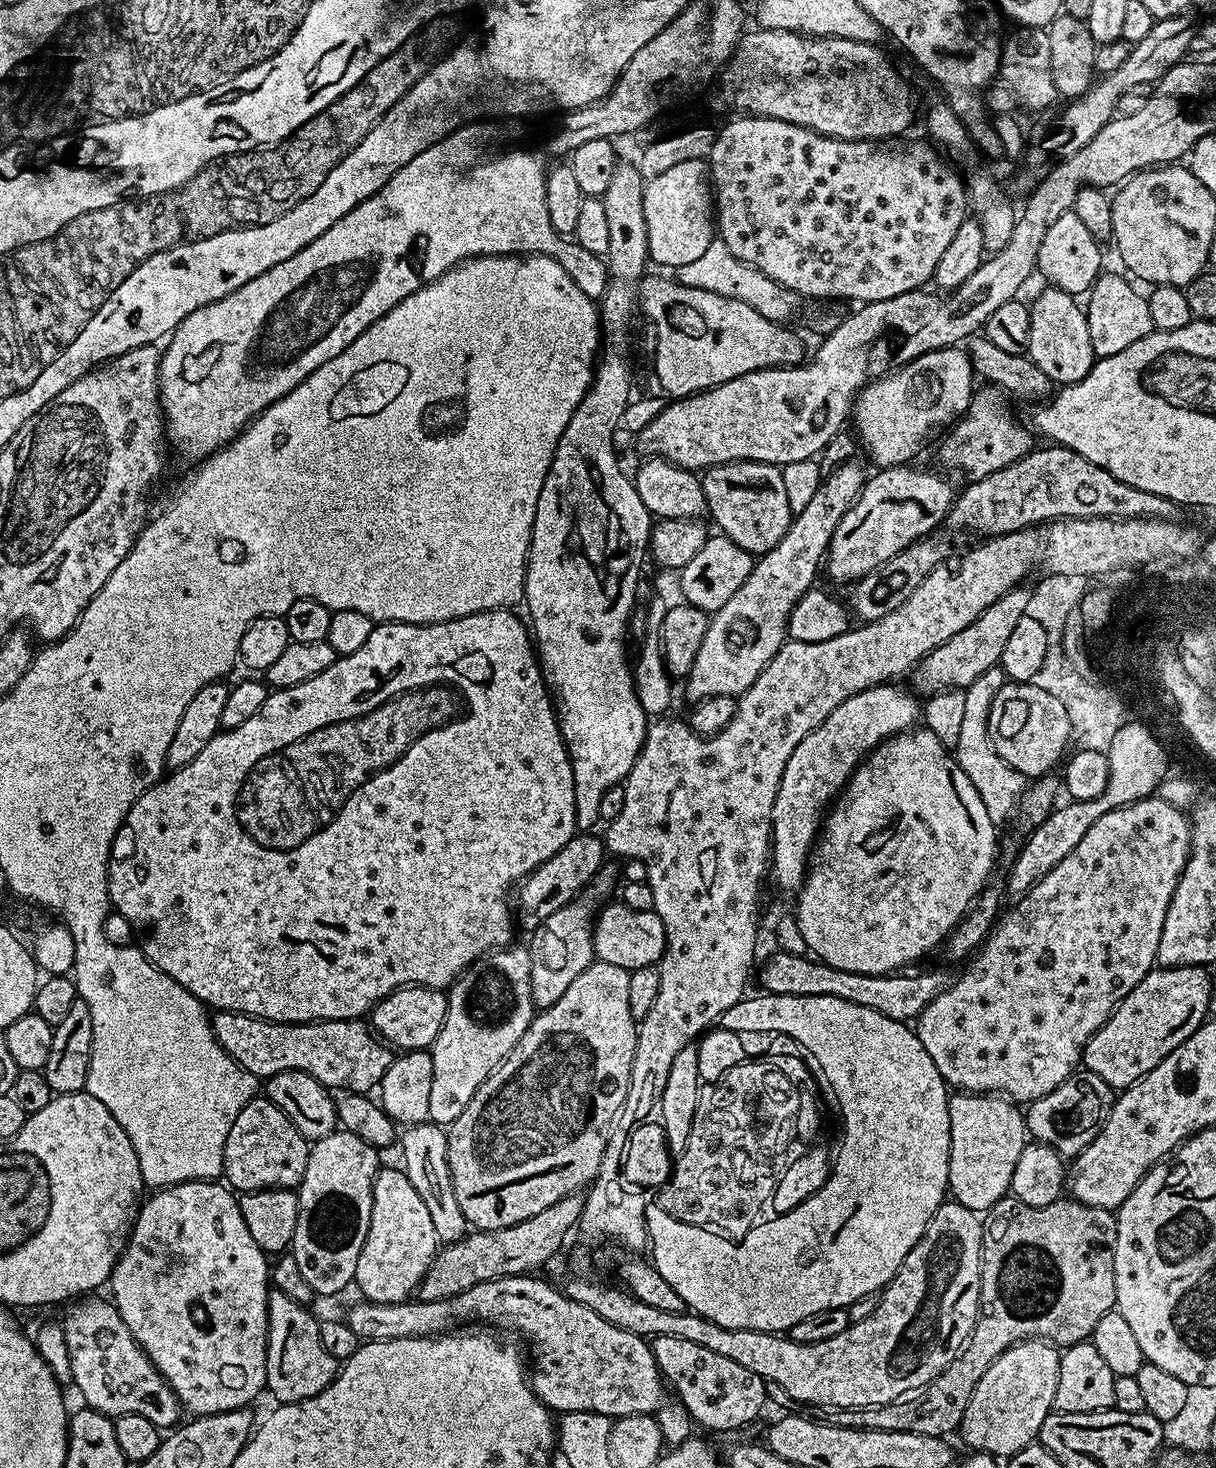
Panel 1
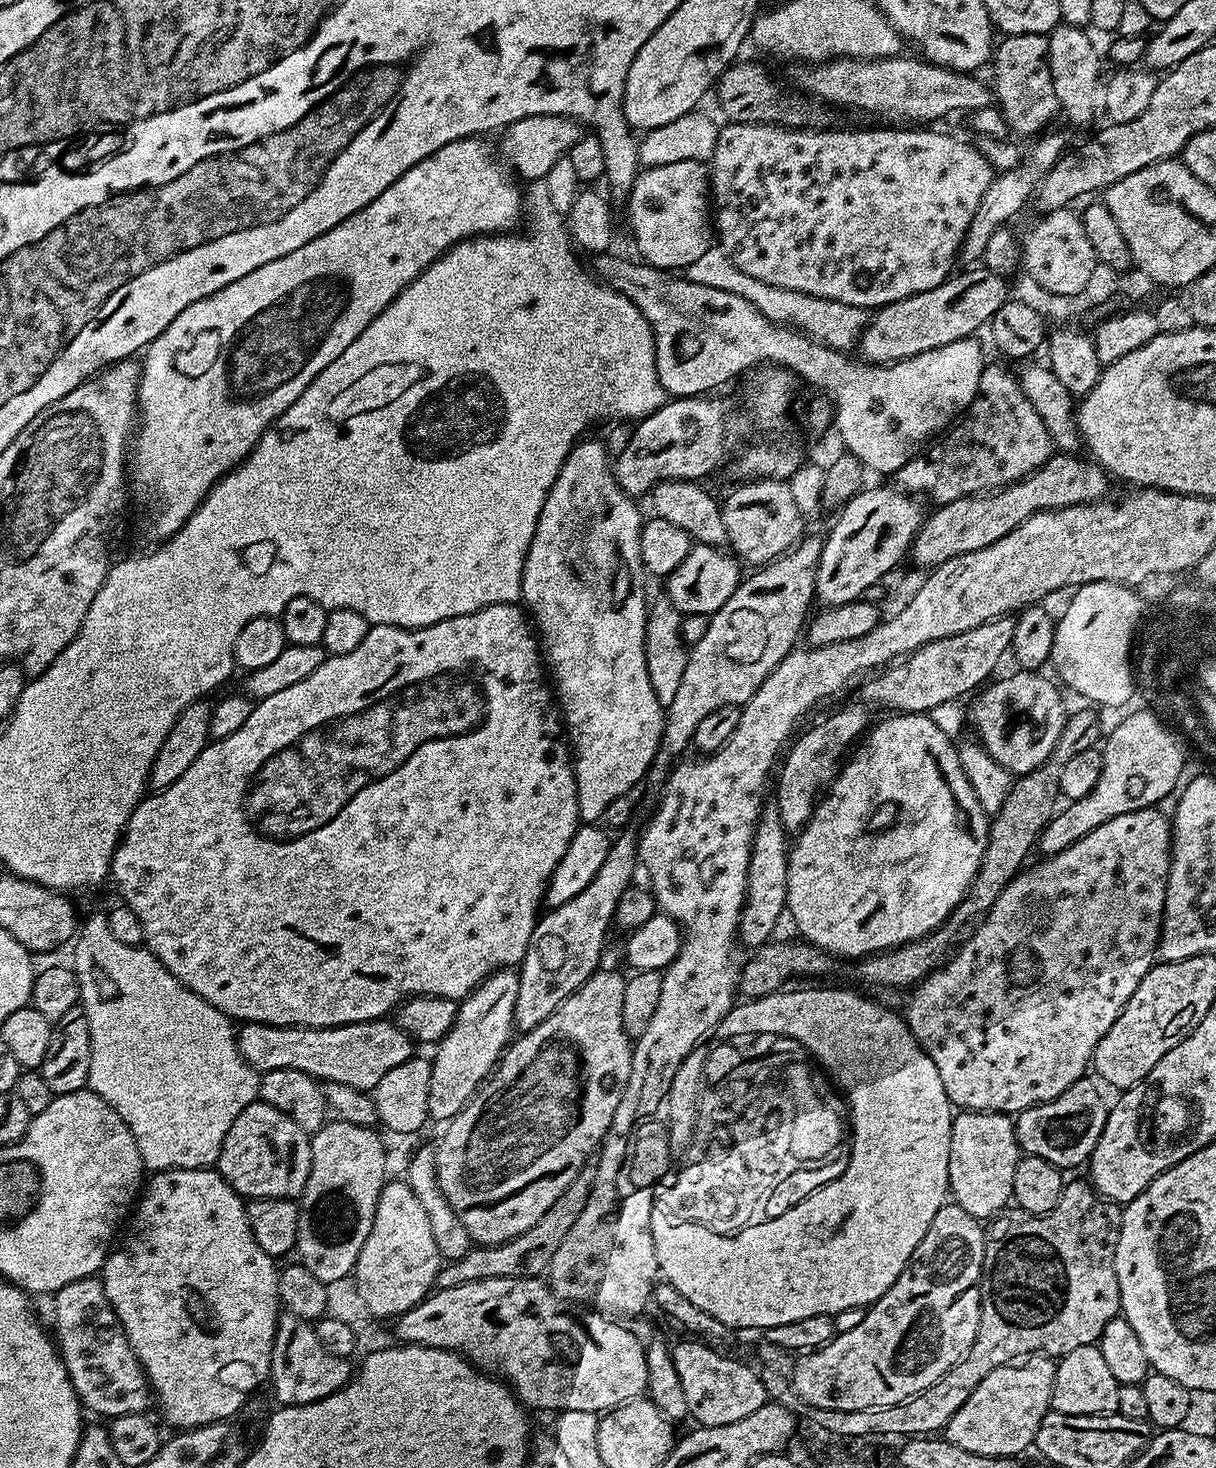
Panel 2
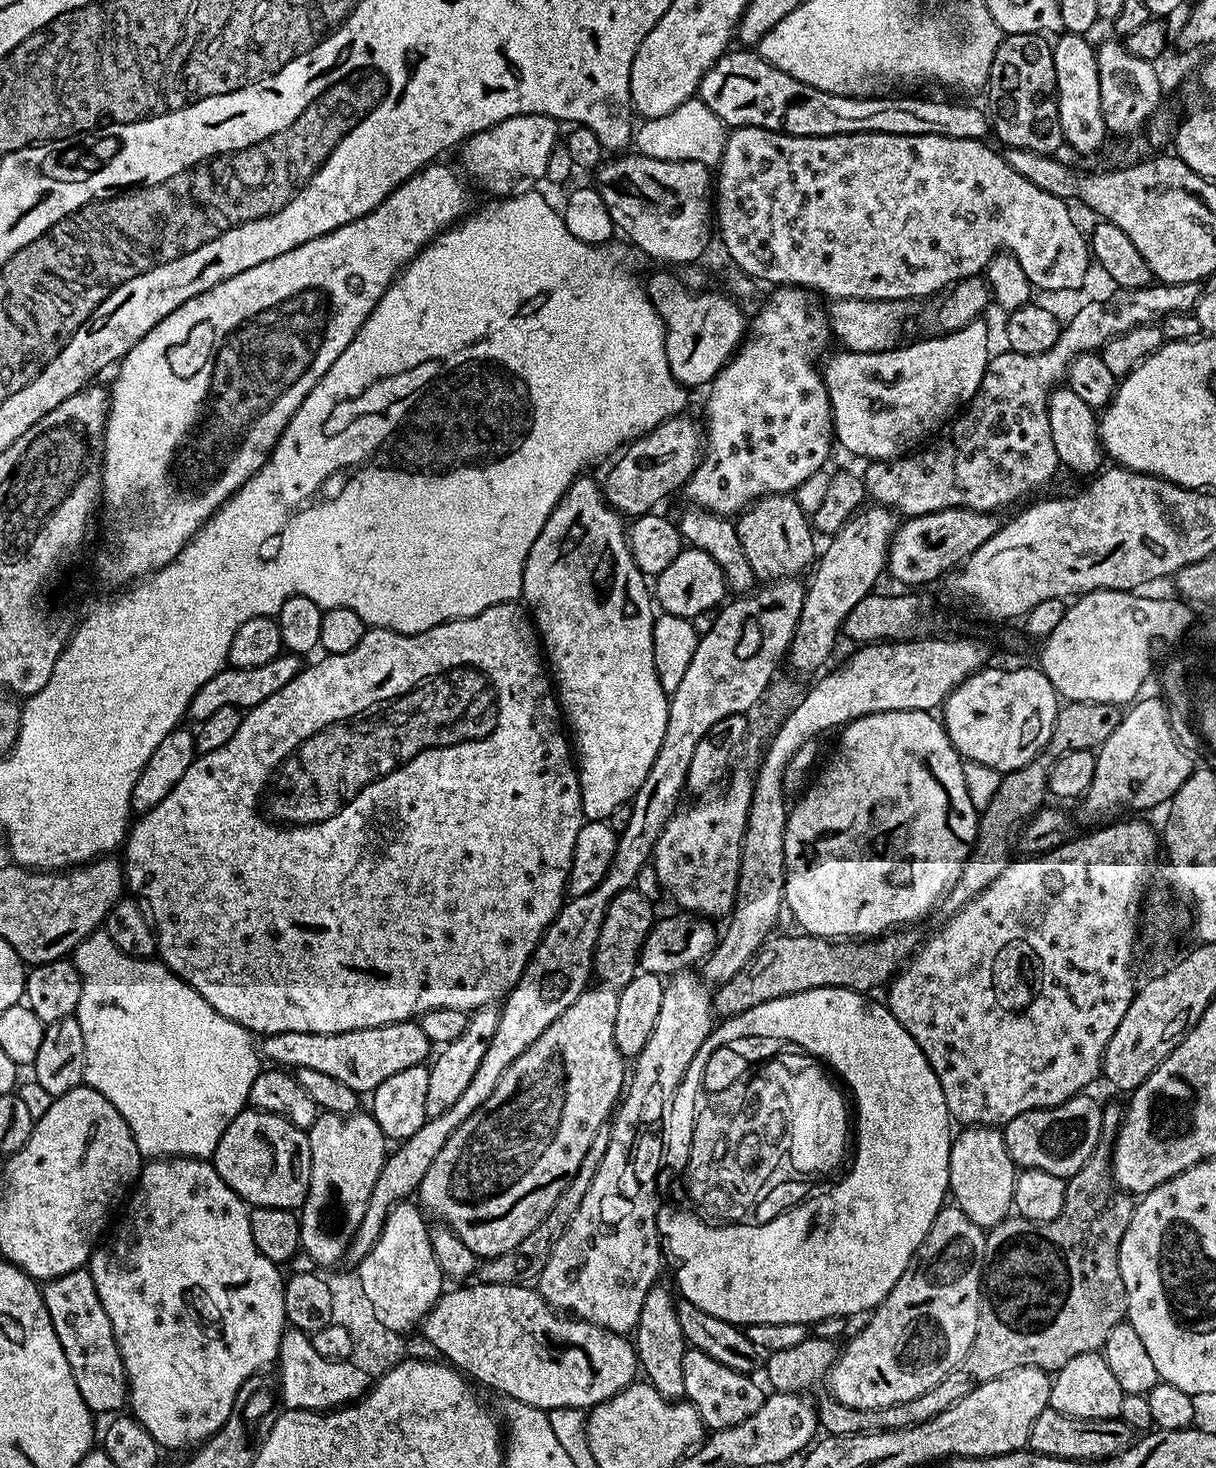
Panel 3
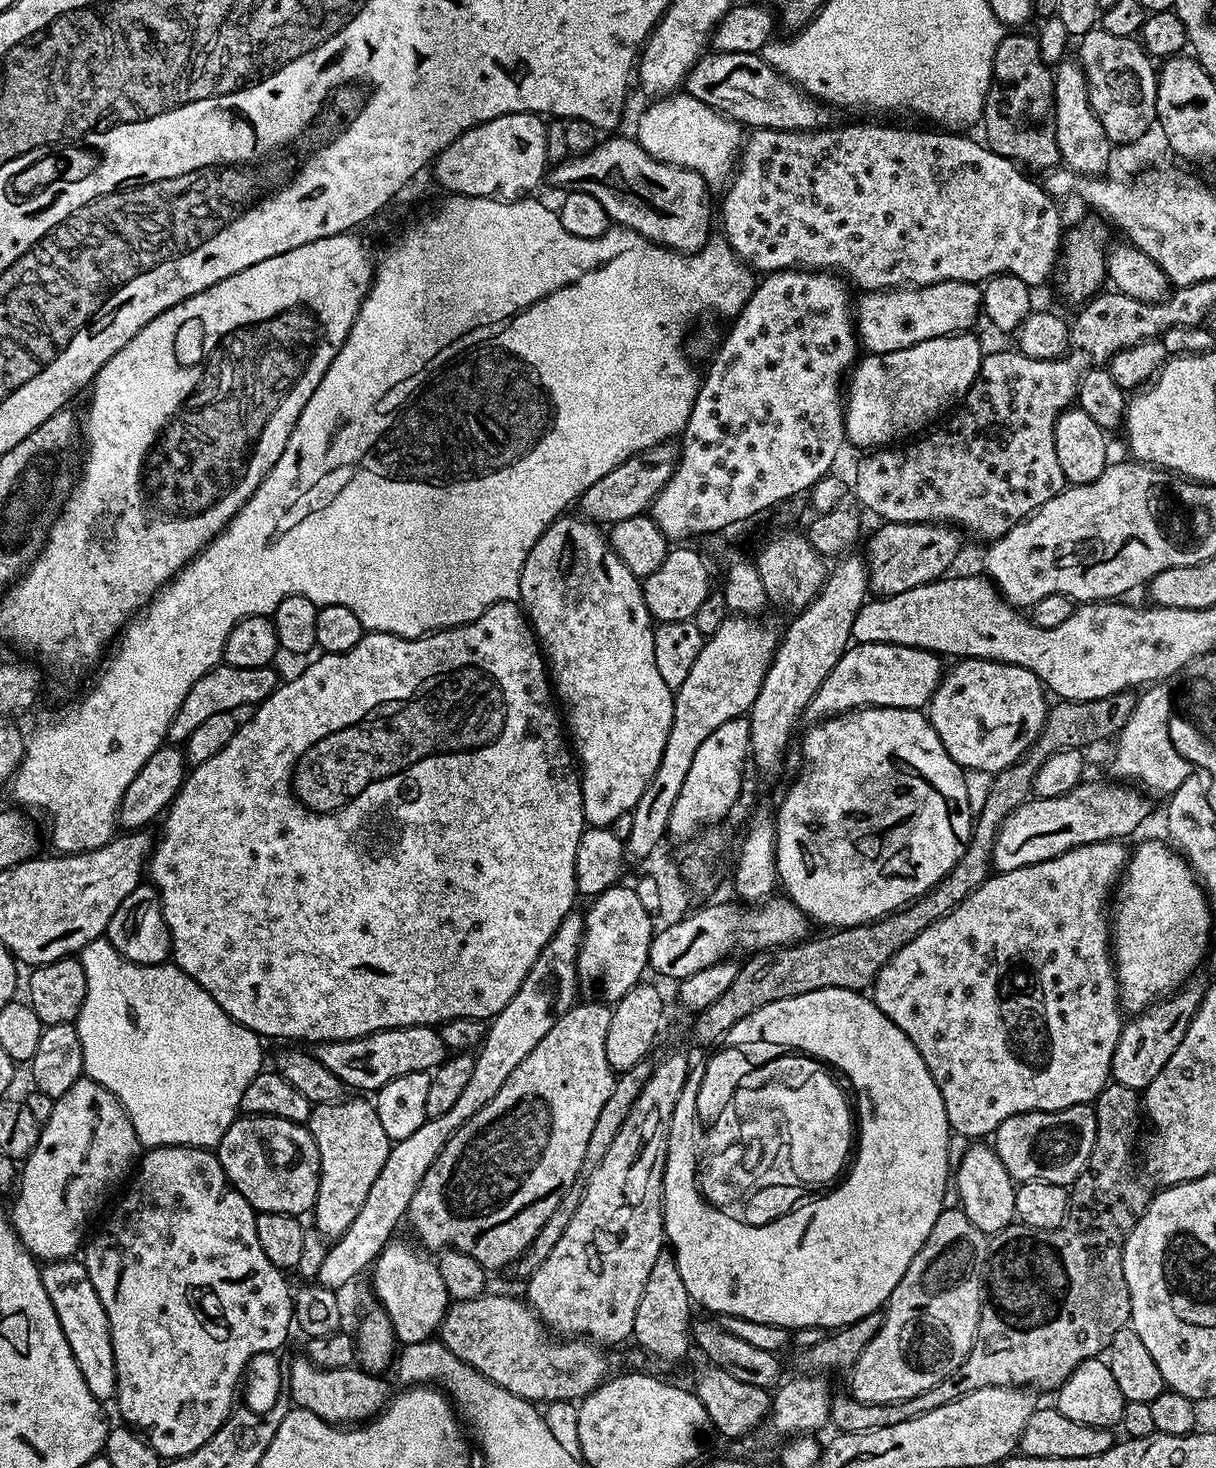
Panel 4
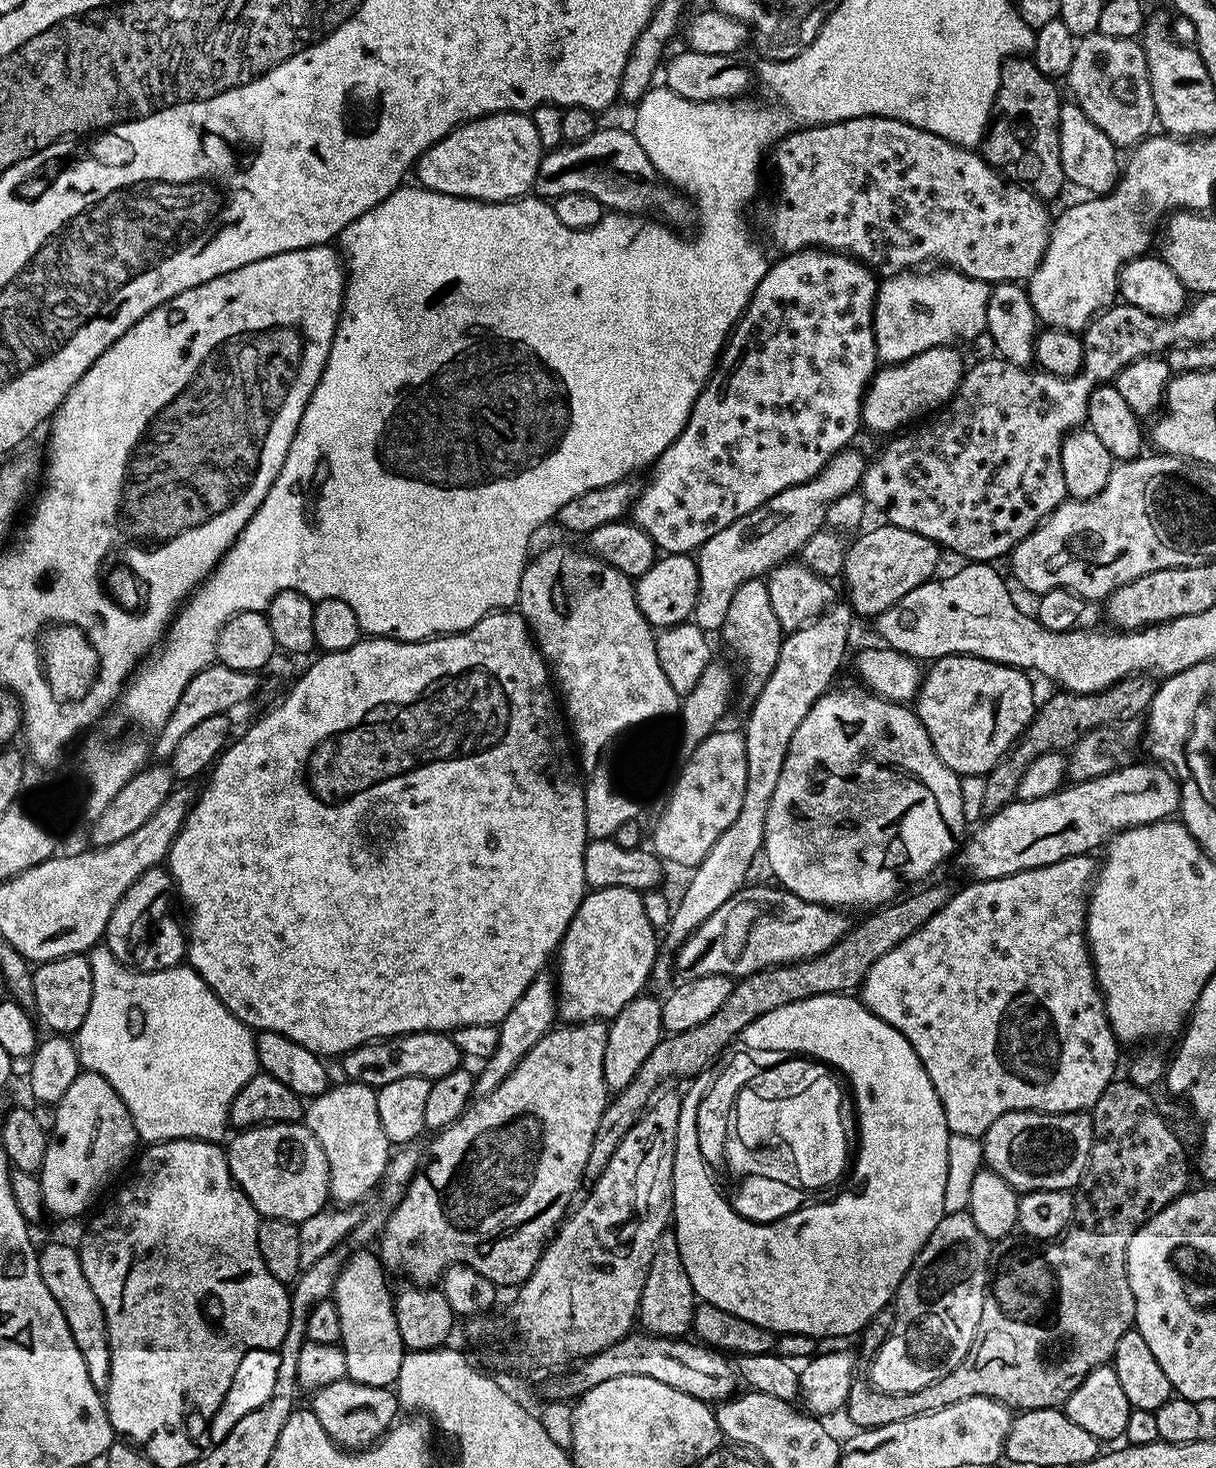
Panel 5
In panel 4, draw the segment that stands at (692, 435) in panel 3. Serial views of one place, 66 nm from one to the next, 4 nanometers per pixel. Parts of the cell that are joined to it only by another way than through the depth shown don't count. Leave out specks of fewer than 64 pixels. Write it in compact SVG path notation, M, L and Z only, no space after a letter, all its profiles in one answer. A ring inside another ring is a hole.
M665 442L647 448L626 458L626 462L614 466L614 470L606 474L606 478L598 478L594 486L590 486L580 495L579 515L601 526L611 526L626 518L645 515L651 509L662 486L666 486L666 482L670 482L674 474L678 459L678 448L674 445L675 443Z

